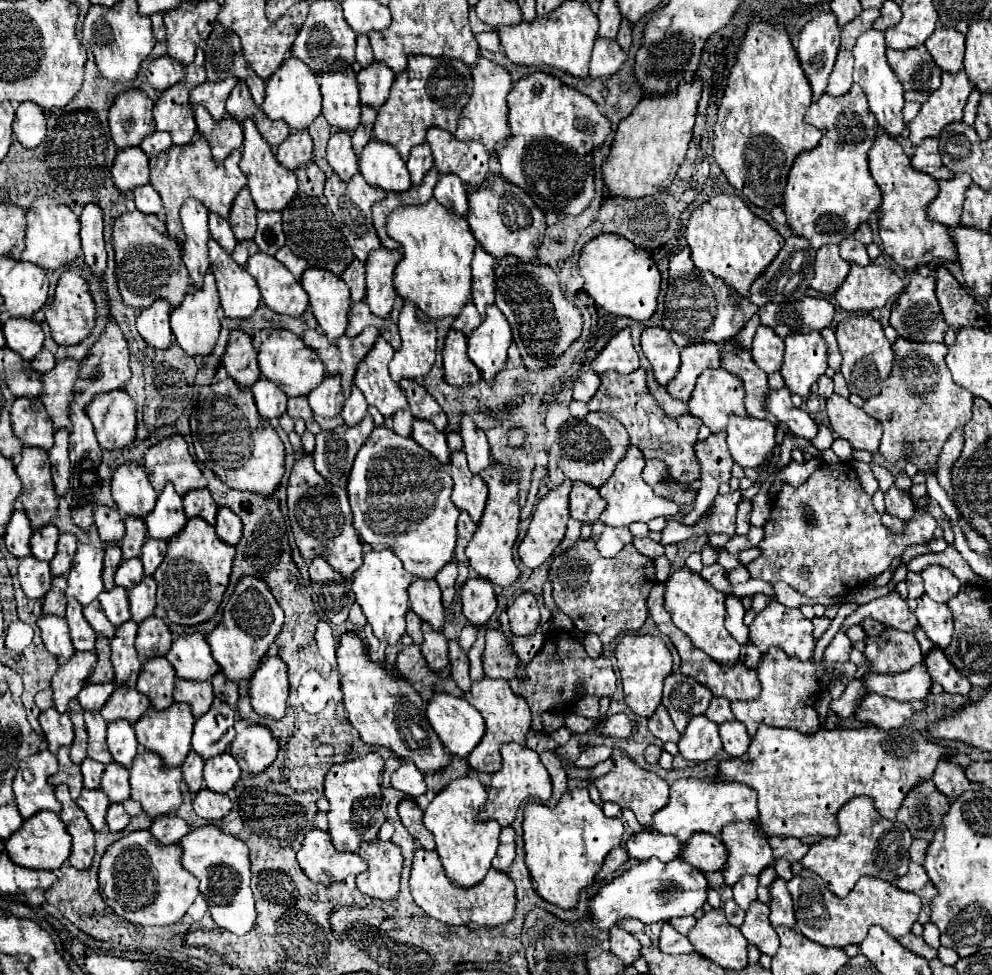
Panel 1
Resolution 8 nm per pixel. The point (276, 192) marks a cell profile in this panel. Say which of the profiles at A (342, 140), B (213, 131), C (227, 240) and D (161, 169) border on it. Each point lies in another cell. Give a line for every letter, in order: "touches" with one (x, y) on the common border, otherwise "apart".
A: apart
B: touches (243, 136)
C: apart
D: touches (242, 170)

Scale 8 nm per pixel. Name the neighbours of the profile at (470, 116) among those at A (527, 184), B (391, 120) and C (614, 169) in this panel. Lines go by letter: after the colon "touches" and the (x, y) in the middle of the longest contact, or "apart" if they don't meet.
A: touches (507, 122)
B: touches (468, 100)
C: apart

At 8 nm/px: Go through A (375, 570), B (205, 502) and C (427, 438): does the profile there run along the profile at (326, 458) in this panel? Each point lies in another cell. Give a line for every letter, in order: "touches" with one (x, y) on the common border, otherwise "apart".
A: apart
B: apart
C: apart

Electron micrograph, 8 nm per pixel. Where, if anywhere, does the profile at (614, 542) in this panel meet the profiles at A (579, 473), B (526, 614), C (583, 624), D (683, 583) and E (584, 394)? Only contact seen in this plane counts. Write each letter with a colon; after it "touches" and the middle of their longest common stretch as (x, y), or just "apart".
A: apart
B: apart
C: touches (609, 558)
D: apart
E: apart

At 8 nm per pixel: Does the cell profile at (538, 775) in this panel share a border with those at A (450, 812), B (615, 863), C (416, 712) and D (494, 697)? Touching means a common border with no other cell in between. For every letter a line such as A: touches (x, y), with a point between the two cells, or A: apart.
A: touches (488, 820)
B: apart
C: apart
D: touches (501, 755)

